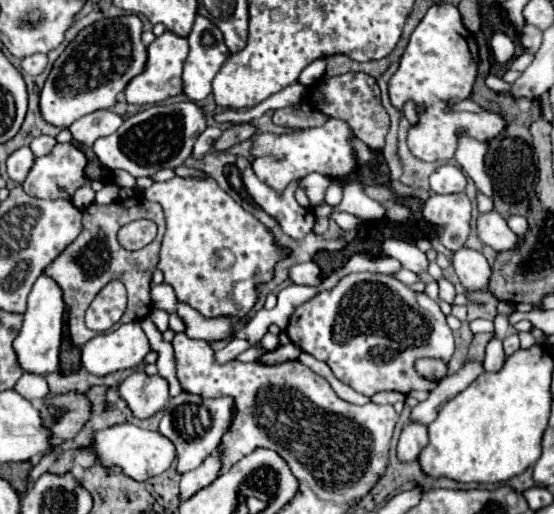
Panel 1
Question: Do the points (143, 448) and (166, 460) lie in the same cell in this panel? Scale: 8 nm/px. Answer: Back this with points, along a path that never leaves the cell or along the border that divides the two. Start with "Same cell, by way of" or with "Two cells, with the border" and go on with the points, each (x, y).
Same cell, by way of (162, 456)

